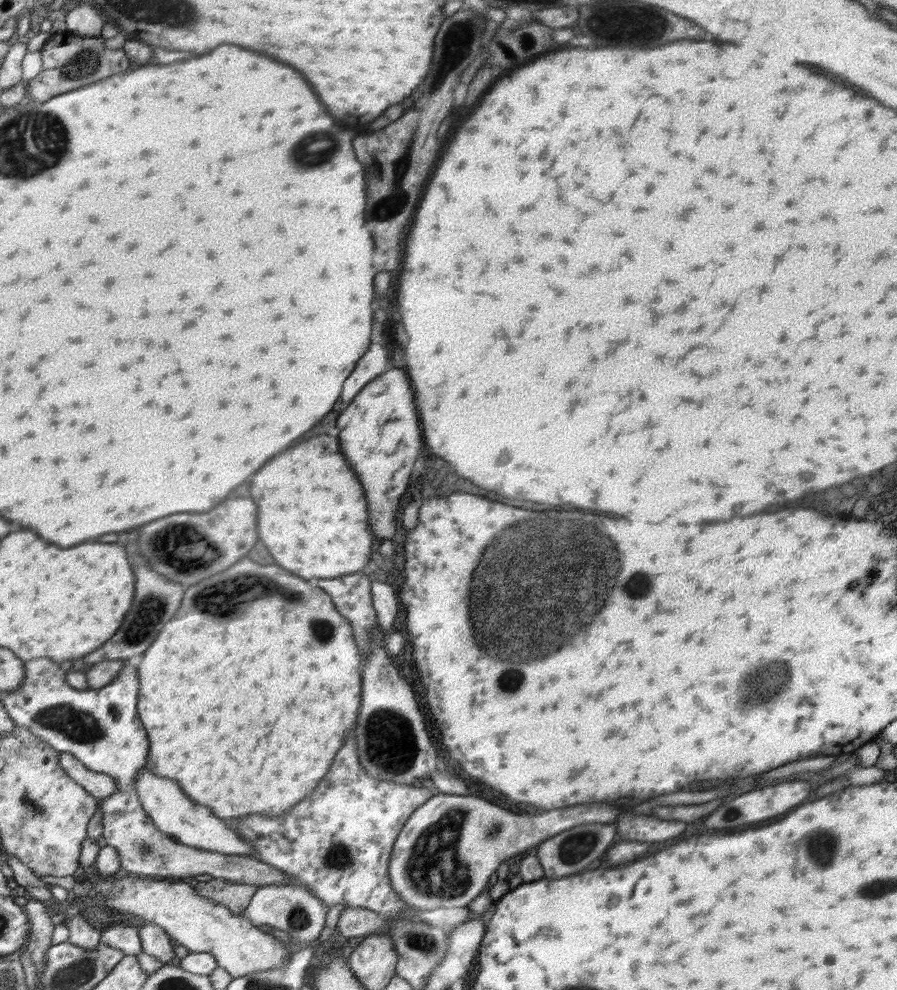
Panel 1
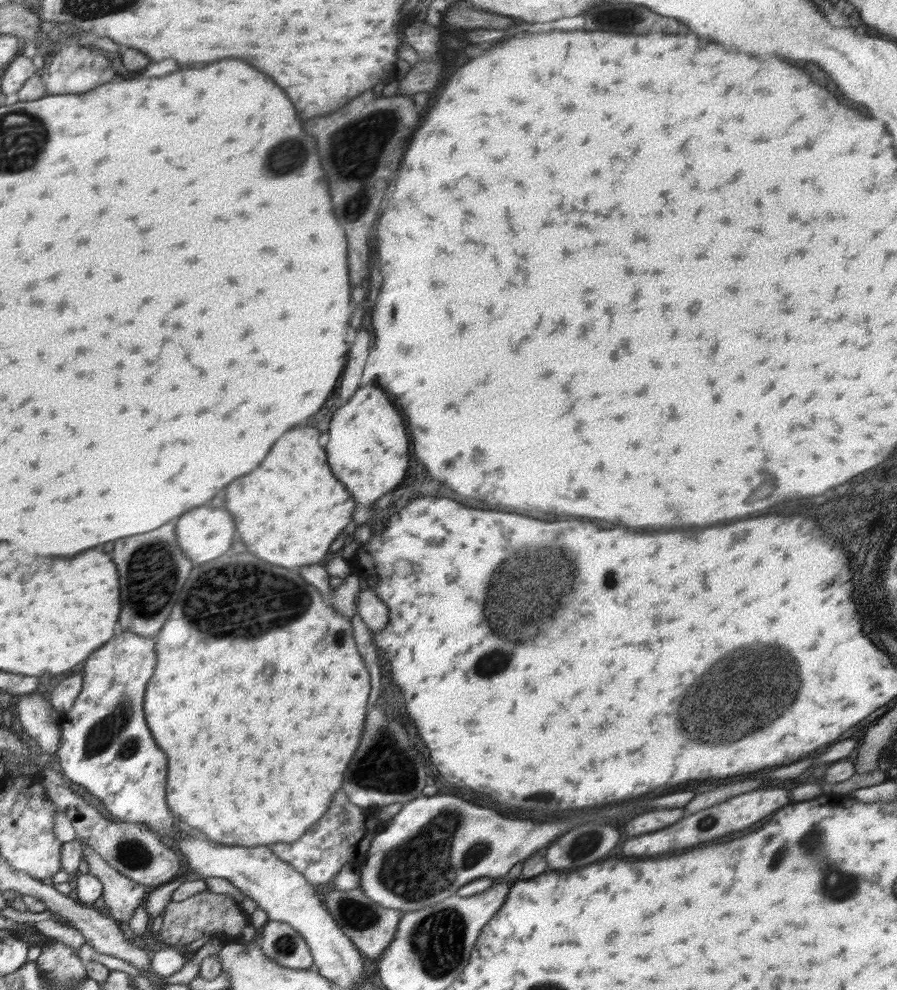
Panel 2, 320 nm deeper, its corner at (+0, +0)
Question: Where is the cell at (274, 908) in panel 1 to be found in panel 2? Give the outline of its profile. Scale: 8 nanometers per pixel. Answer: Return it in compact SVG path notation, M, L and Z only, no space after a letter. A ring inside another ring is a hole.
M268 921L260 930L256 945L266 957L290 969L314 968L313 957L306 941L284 922Z

